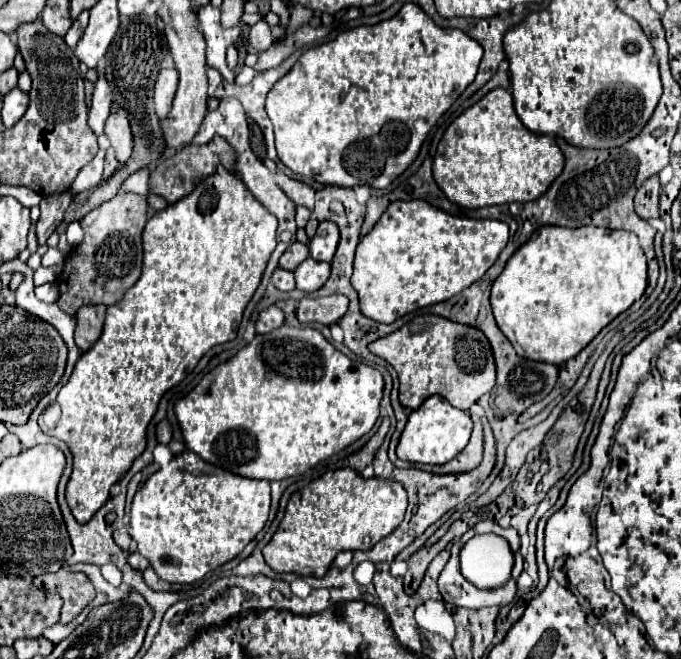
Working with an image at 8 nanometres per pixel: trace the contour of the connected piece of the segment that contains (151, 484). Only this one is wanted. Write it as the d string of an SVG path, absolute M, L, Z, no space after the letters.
M190 450L174 456L140 484L130 508L130 536L138 542L138 552L148 558L154 572L166 582L192 584L214 568L236 558L244 546L264 528L270 512L270 482L240 478L232 472L206 464Z

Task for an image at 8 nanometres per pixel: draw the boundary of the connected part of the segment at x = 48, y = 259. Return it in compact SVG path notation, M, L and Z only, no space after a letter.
M48 248L48 252L42 258L42 266L54 266L60 264L66 258L66 254L60 248Z

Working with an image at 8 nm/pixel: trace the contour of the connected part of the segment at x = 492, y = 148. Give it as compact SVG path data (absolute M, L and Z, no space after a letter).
M494 88L446 128L432 172L438 188L450 202L464 208L484 208L536 200L562 168L564 156L554 136L530 132L514 112L512 94L504 88Z

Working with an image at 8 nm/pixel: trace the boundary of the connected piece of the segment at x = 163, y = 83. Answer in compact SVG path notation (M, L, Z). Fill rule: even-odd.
M176 68L160 70L154 86L154 104L156 104L156 114L160 120L168 118L168 112L172 108L172 100L178 88L178 72Z

